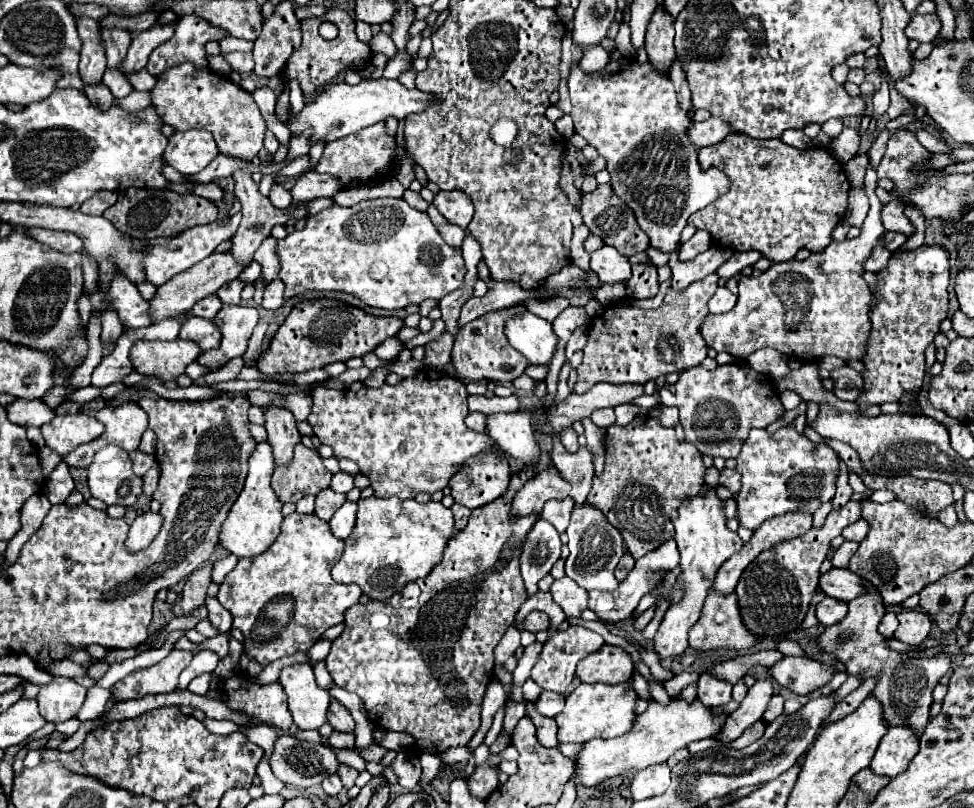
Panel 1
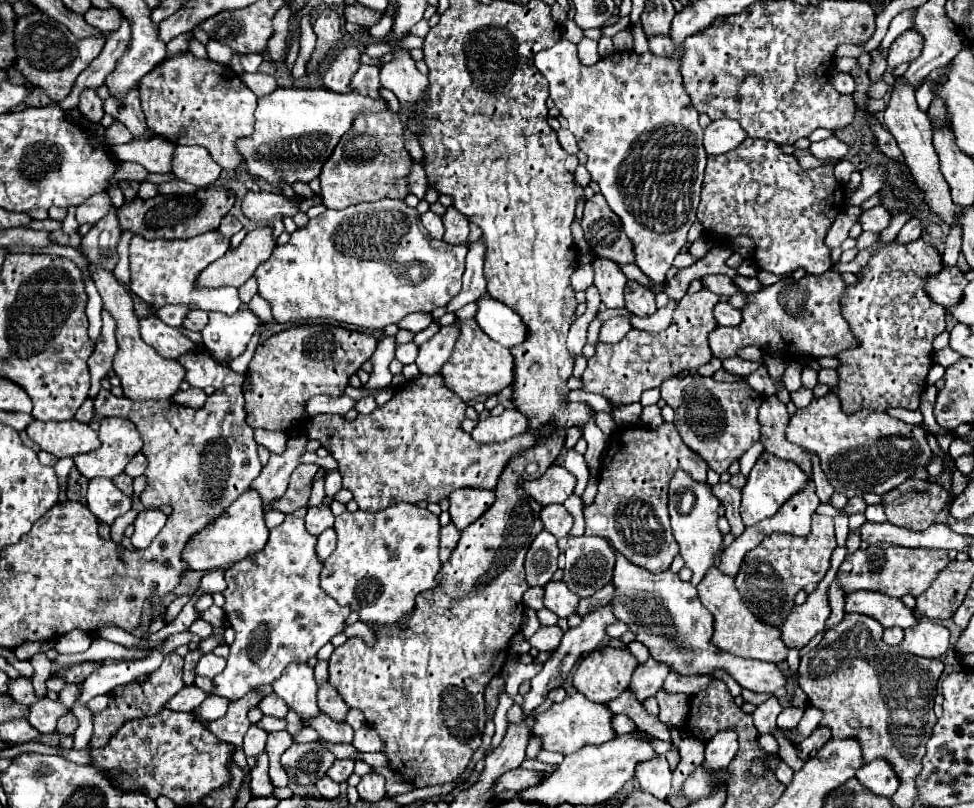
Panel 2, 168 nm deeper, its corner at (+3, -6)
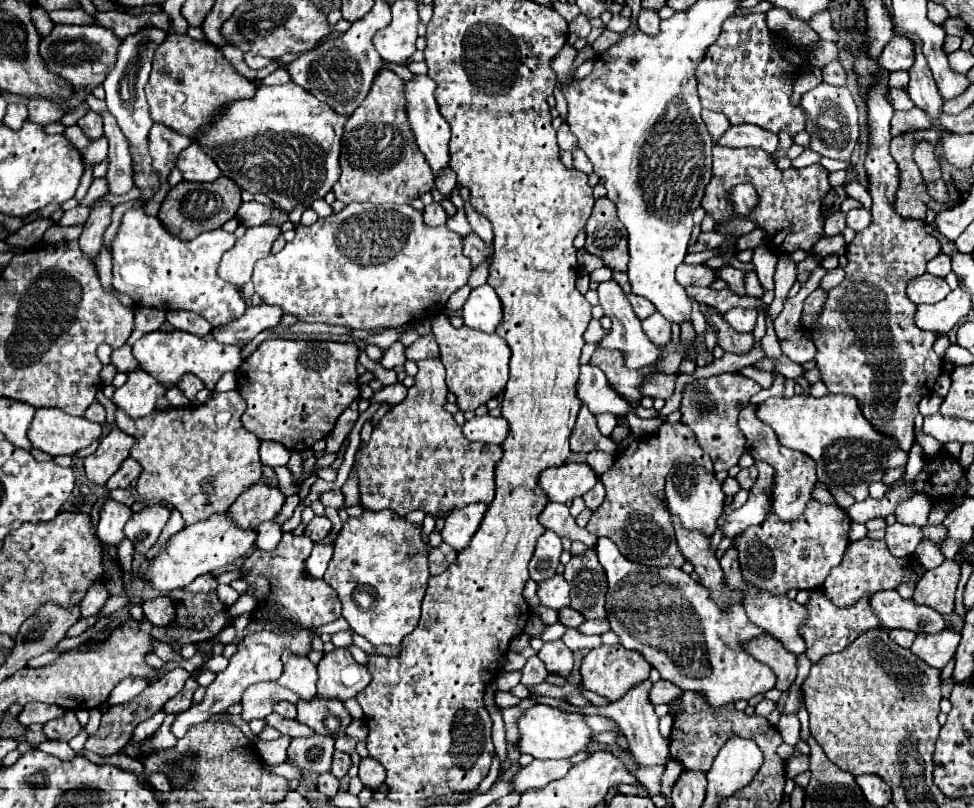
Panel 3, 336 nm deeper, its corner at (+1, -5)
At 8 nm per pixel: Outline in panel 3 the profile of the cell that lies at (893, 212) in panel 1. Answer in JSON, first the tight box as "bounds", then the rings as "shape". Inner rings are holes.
{"bounds":[846,207,870,233],"shape":[[[860,207],[860,209],[852,209],[852,211],[848,211],[846,213],[846,225],[850,227],[850,229],[854,229],[856,233],[858,231],[862,231],[862,229],[866,229],[868,225],[870,225],[870,211],[866,211],[864,207]]]}

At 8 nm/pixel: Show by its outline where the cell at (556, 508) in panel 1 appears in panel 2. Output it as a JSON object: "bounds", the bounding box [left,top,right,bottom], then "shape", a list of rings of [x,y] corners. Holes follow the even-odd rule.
{"bounds":[540,506,572,538],"shape":[[[544,506],[540,512],[540,518],[544,522],[544,528],[554,534],[556,538],[564,538],[570,534],[572,528],[572,516],[564,506]]]}

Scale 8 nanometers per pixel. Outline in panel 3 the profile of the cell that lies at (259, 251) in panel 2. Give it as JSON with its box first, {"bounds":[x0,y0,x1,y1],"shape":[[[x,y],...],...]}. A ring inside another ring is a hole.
{"bounds":[218,225,280,287],"shape":[[[258,225],[246,229],[246,233],[236,241],[236,245],[228,253],[224,253],[218,275],[236,287],[242,287],[250,281],[254,263],[270,255],[272,243],[278,235],[280,227],[276,225]]]}

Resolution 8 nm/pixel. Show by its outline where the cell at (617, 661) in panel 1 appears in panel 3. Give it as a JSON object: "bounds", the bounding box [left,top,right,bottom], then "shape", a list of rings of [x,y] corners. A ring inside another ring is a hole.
{"bounds":[580,643,652,701],"shape":[[[616,643],[616,645],[600,645],[600,647],[592,649],[582,661],[580,675],[582,675],[584,689],[594,691],[610,701],[618,701],[620,697],[624,697],[624,693],[628,693],[628,689],[646,681],[650,675],[650,669],[652,669],[652,665],[648,665],[648,661],[644,661],[644,657],[640,653],[628,651],[620,643]]]}

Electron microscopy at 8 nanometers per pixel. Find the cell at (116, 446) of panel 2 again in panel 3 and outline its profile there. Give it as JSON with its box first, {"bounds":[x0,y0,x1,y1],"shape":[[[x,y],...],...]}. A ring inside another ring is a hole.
{"bounds":[84,429,134,485],"shape":[[[112,429],[106,437],[100,439],[96,453],[84,459],[86,477],[96,485],[104,485],[116,473],[118,465],[122,465],[122,461],[128,459],[132,445],[134,437],[126,435],[120,429]]]}

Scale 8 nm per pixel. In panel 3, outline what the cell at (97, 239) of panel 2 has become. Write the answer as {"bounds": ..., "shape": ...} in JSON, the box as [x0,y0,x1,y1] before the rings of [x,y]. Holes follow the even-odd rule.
{"bounds":[100,111,134,195],"shape":[[[102,111],[100,113],[102,121],[104,121],[104,135],[108,139],[108,185],[110,185],[110,193],[112,195],[122,195],[126,191],[130,191],[134,187],[132,181],[132,157],[128,151],[128,141],[122,135],[120,127],[116,125],[116,119],[108,113]]]}

